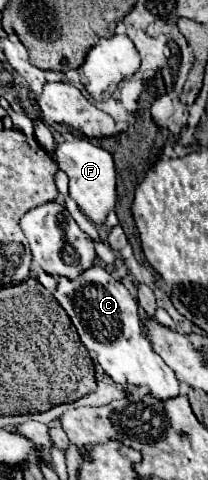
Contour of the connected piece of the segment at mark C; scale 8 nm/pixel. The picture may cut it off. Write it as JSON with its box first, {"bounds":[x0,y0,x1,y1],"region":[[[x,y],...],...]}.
{"bounds":[55,265,179,399],"region":[[[93,265],[77,279],[57,279],[55,299],[71,317],[83,345],[97,353],[97,361],[103,371],[119,385],[147,385],[151,395],[157,399],[171,399],[179,395],[179,383],[175,373],[165,361],[153,351],[149,339],[143,333],[137,299],[127,291],[125,285],[117,283],[103,267]]]}

